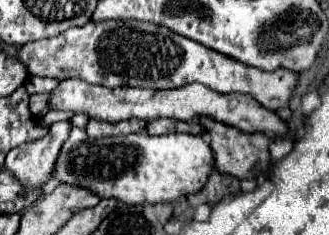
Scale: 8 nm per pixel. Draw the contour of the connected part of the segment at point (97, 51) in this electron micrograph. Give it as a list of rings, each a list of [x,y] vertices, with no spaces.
[[[109,19],[89,21],[83,27],[71,27],[55,39],[41,39],[27,43],[19,51],[19,59],[25,63],[31,75],[39,77],[79,77],[93,85],[103,87],[145,87],[145,89],[177,89],[187,83],[201,83],[221,95],[243,93],[251,95],[265,109],[279,109],[289,105],[289,97],[297,85],[297,73],[293,71],[255,71],[243,67],[235,59],[227,59],[217,51],[211,51],[175,31],[137,19]]]

